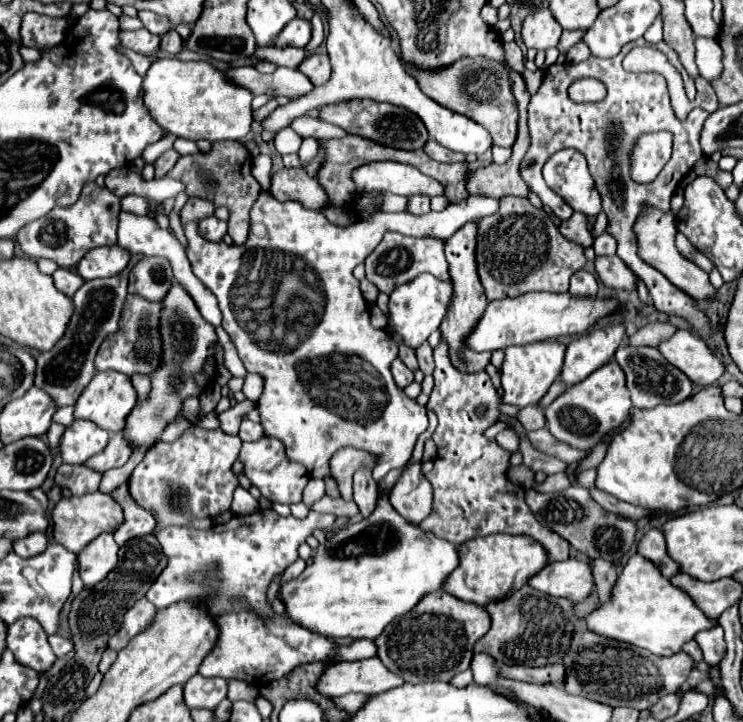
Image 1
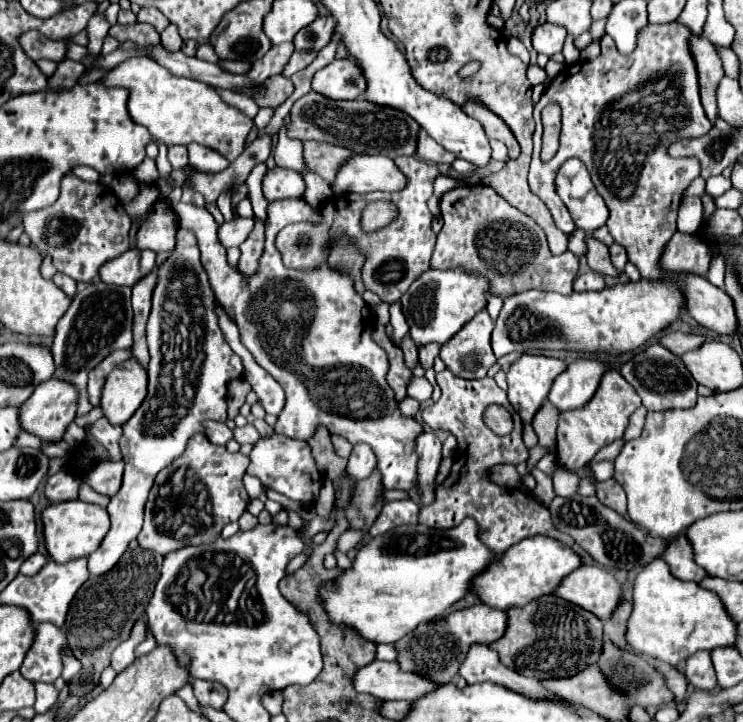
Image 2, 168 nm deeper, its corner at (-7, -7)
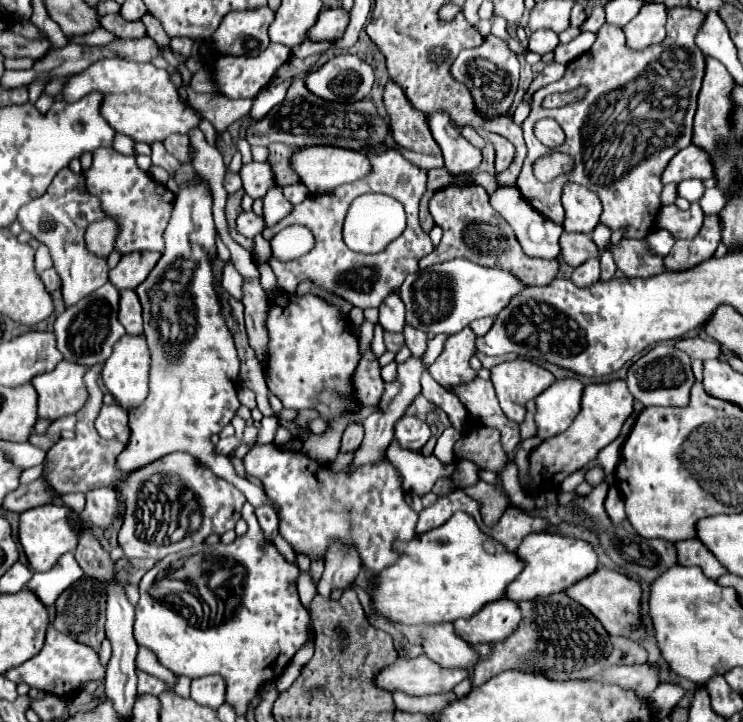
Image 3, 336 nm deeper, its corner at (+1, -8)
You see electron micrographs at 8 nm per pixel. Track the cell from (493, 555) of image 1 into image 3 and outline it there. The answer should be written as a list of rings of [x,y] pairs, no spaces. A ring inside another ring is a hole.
[[[528,534],[516,550],[518,558],[524,562],[524,570],[508,584],[506,598],[514,602],[534,600],[540,596],[550,596],[556,592],[564,592],[568,586],[578,582],[596,570],[596,552],[590,544],[582,540],[564,538],[560,534]]]

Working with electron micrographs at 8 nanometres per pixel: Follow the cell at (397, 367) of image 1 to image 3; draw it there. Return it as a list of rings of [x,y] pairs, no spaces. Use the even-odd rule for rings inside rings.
[[[368,350],[362,360],[360,368],[356,370],[356,396],[360,396],[360,402],[364,406],[378,404],[384,394],[384,380],[380,376],[382,366],[372,350]]]

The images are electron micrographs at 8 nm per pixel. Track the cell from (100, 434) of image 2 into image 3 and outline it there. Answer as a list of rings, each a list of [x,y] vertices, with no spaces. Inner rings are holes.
[[[118,404],[102,406],[100,416],[96,418],[96,430],[102,438],[116,438],[122,444],[126,444],[130,436],[128,414]]]

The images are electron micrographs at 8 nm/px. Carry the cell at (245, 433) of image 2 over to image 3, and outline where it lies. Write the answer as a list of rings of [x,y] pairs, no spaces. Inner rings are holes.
[[[230,436],[230,438],[222,438],[218,444],[216,444],[216,452],[222,452],[224,456],[228,456],[236,446],[240,444],[240,440],[236,436]]]

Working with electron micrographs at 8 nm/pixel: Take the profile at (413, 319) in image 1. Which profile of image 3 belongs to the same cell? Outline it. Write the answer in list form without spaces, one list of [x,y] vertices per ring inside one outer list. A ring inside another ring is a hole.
[[[448,260],[410,274],[400,286],[400,298],[406,306],[406,324],[432,334],[454,334],[466,328],[472,320],[496,316],[524,284],[510,272],[498,268],[484,268],[470,260]]]

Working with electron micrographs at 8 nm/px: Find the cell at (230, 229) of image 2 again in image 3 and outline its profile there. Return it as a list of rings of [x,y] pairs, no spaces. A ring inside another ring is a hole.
[[[242,212],[236,218],[236,232],[246,238],[254,238],[262,230],[264,230],[264,220],[262,216],[256,216],[254,212]]]

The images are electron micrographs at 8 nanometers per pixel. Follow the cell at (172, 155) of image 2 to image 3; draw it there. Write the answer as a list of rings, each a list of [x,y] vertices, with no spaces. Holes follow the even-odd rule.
[[[172,134],[172,136],[168,136],[168,140],[164,140],[164,146],[180,162],[190,162],[190,158],[188,158],[188,146],[190,146],[188,135]]]

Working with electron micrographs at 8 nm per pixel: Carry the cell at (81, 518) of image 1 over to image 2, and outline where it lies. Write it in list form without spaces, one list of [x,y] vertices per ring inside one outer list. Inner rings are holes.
[[[80,499],[76,501],[68,501],[68,503],[56,503],[56,505],[48,505],[42,511],[42,533],[44,533],[44,543],[46,543],[46,551],[48,557],[54,563],[66,563],[70,559],[76,557],[88,557],[92,551],[96,551],[104,539],[104,535],[110,529],[110,519],[108,519],[108,511],[92,505],[92,503],[84,503]]]

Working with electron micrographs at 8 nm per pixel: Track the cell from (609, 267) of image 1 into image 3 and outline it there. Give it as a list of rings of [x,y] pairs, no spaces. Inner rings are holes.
[[[568,234],[560,236],[560,246],[562,246],[562,256],[564,262],[570,266],[580,266],[590,258],[598,258],[600,252],[594,244],[594,240],[588,234]]]

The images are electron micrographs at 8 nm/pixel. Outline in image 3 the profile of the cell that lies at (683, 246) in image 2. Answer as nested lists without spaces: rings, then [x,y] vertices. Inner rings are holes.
[[[620,240],[618,246],[608,244],[608,250],[614,254],[616,266],[630,278],[648,278],[666,270],[664,256],[650,250],[644,240]]]

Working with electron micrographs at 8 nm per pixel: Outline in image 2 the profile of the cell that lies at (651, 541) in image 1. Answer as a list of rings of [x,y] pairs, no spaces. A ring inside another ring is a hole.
[[[684,533],[670,541],[670,547],[666,549],[662,559],[670,565],[672,575],[682,579],[682,581],[700,581],[700,579],[704,579],[708,575],[692,559],[692,543],[688,543],[688,537]]]

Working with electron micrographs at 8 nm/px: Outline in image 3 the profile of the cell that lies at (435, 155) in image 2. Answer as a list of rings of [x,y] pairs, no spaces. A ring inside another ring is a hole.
[[[392,80],[386,84],[386,90],[384,90],[384,106],[390,116],[392,136],[398,146],[418,154],[440,156],[440,148],[432,138],[432,134],[428,132],[424,114],[416,112],[408,104],[404,92],[396,84],[392,84]]]

